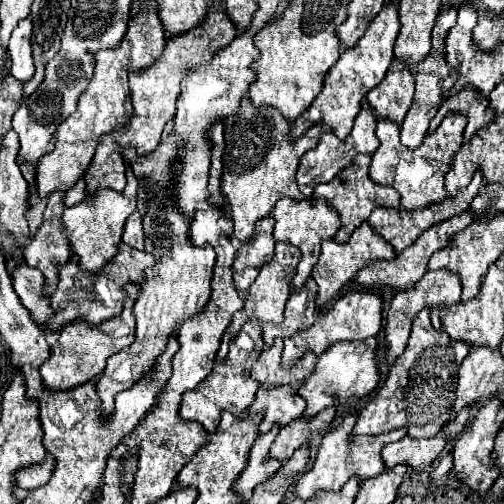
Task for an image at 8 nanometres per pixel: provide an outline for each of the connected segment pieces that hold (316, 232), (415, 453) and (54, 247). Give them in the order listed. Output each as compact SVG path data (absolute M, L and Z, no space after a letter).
M282 198L276 202L274 210L272 210L272 218L276 220L276 226L274 226L274 240L276 242L288 242L288 244L294 244L300 252L302 252L302 258L300 258L300 264L298 264L298 270L292 278L292 288L298 290L308 278L310 278L310 272L314 268L314 264L318 262L318 256L320 256L320 244L324 240L332 240L334 234L338 232L340 228L340 220L338 220L338 214L334 210L330 210L324 200L318 200L316 204L312 204L312 200L292 200L292 198Z
M456 418L456 422L452 422L450 426L442 428L436 436L432 438L402 438L394 444L388 444L382 448L382 460L386 468L394 468L396 464L406 464L408 468L420 472L424 468L428 468L444 450L444 446L448 444L448 440L460 432L460 424L464 418Z
M54 192L48 198L38 236L34 236L34 240L24 248L26 264L44 272L44 298L50 298L54 294L54 288L58 286L58 274L66 260L70 260L70 246L66 242L66 236L62 236L62 212L62 192Z

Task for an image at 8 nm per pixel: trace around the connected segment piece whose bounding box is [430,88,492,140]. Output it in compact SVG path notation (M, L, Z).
M464 88L462 92L454 94L454 96L450 96L448 100L442 102L438 114L434 116L434 120L430 124L430 130L438 128L438 124L442 122L442 118L448 116L448 114L454 114L454 112L466 114L466 120L468 120L468 124L464 128L464 138L466 140L470 140L472 136L476 136L478 128L482 128L488 122L492 122L492 116L490 116L492 112L488 110L488 100L484 100L482 96L478 96L476 90Z

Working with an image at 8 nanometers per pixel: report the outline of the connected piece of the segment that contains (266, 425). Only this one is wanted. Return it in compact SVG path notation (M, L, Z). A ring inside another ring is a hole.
M276 386L276 388L260 388L256 392L254 404L248 408L250 414L264 412L264 418L260 422L260 434L270 432L270 428L278 426L284 428L286 424L298 420L304 416L304 400L296 392L296 386Z

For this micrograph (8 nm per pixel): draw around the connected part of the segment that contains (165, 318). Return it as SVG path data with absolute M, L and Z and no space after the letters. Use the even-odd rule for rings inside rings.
M168 134L152 154L132 158L132 170L136 178L138 180L146 178L152 184L148 212L144 216L144 234L146 234L146 252L154 254L158 264L146 270L146 282L134 304L136 340L128 348L108 358L106 370L96 382L96 392L102 402L102 418L112 416L114 396L120 390L132 388L136 380L146 378L154 370L158 356L166 350L166 340L170 340L170 332L176 332L178 326L190 320L190 316L202 312L212 294L210 282L212 282L212 268L216 262L216 254L210 246L196 248L190 244L188 240L190 220L186 220L186 216L178 212L178 208L170 198L170 174L174 170L172 160L176 156L174 152L176 152L176 138L174 134Z

